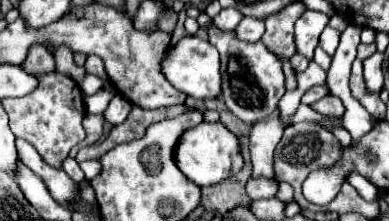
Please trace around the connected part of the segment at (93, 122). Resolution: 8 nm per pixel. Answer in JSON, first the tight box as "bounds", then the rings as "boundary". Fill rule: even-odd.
{"bounds":[69,115,105,157],"boundary":[[[91,115],[91,117],[85,117],[85,119],[83,119],[83,127],[85,127],[85,131],[87,131],[87,137],[85,137],[75,149],[71,149],[69,155],[75,157],[77,151],[79,151],[81,147],[87,147],[87,145],[97,143],[97,141],[101,139],[101,135],[103,135],[103,123],[105,123],[103,115]]]}

